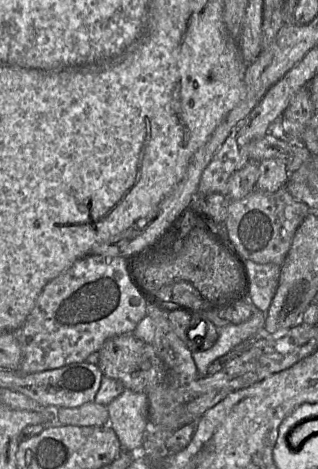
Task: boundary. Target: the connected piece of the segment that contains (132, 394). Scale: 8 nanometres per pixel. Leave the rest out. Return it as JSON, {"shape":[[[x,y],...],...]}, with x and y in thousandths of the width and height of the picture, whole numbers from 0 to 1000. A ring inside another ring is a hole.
{"shape":[[[393,829],[336,870],[343,878],[343,906],[365,921],[387,959],[437,964],[447,957],[453,934],[472,913],[465,840]]]}

